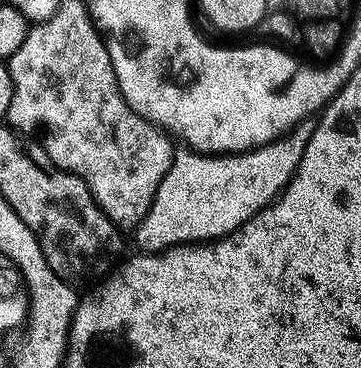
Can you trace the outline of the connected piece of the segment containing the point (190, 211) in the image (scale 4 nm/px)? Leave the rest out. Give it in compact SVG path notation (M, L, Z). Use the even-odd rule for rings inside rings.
M303 128L290 130L286 136L276 138L270 146L256 146L250 152L241 154L201 154L198 152L176 153L171 159L171 170L165 172L161 184L155 193L153 204L141 220L141 224L133 231L135 242L143 252L162 252L172 244L199 244L212 236L226 236L244 221L252 218L258 210L279 197L283 187L295 175L297 164L307 147L308 131Z

